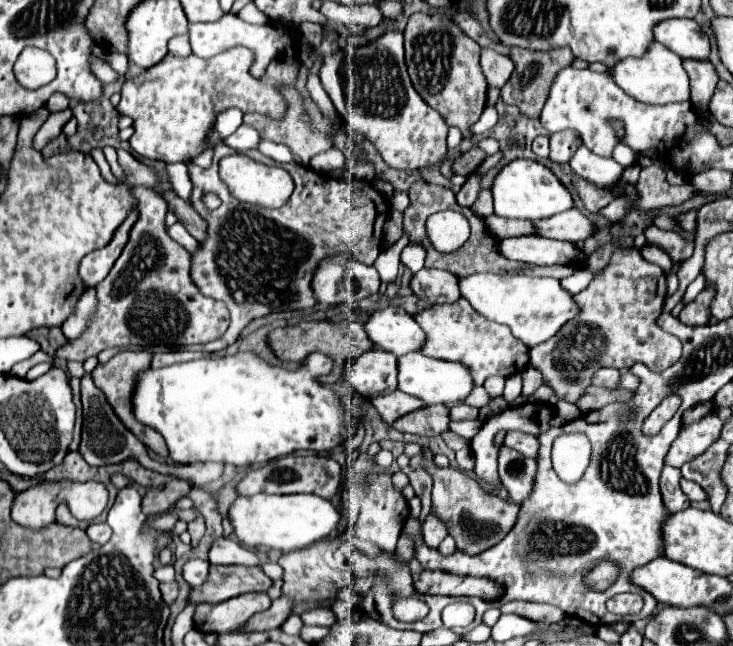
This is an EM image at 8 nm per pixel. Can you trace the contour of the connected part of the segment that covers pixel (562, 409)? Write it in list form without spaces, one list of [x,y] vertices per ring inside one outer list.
[[[558,401],[558,403],[554,405],[554,409],[556,409],[556,415],[564,417],[566,421],[572,421],[572,419],[576,419],[576,417],[582,415],[580,409],[578,409],[574,403],[566,403],[566,401]]]

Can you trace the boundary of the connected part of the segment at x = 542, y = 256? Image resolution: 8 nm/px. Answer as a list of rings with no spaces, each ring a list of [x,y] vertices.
[[[538,235],[510,237],[496,243],[496,249],[512,261],[532,265],[568,265],[568,261],[584,261],[586,253],[570,241],[546,239]]]

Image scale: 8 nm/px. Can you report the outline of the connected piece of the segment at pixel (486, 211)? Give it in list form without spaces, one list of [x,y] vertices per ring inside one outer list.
[[[482,189],[478,195],[478,201],[472,205],[472,211],[478,217],[488,217],[492,215],[492,191],[490,189]]]

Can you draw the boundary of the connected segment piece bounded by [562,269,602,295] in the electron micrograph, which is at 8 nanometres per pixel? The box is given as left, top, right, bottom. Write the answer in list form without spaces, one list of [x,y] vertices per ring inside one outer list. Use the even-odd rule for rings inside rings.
[[[580,269],[580,271],[576,271],[574,275],[562,279],[562,285],[566,285],[566,289],[576,295],[576,293],[580,293],[582,289],[586,289],[586,287],[590,285],[590,281],[592,281],[596,275],[600,275],[600,273],[602,273],[602,269],[598,269],[598,271]]]

